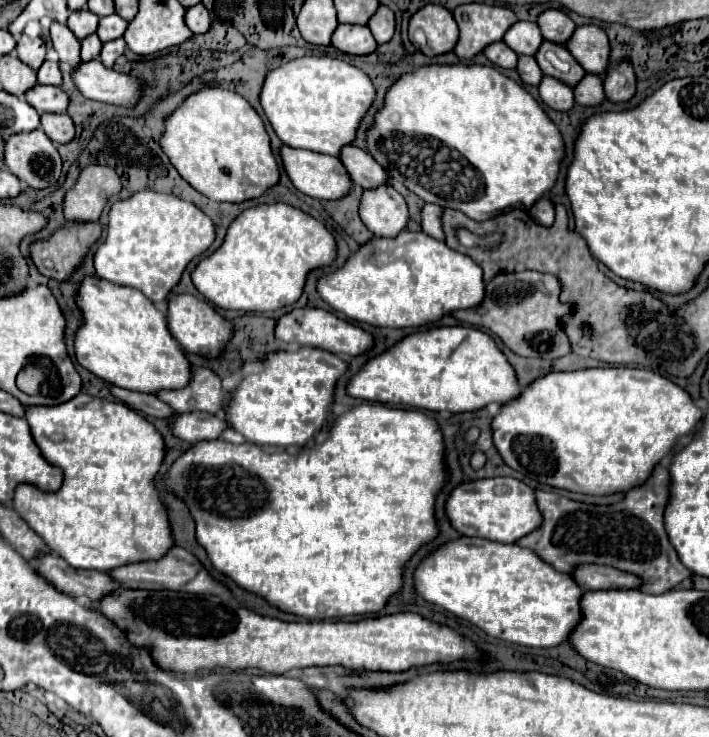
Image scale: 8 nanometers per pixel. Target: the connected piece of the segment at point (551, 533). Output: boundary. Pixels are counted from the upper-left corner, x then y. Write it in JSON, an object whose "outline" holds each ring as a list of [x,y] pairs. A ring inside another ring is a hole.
{"outline":[[[664,463],[654,469],[652,477],[644,485],[628,491],[626,497],[616,505],[586,505],[544,491],[536,491],[536,499],[544,515],[544,523],[540,529],[522,537],[518,543],[536,551],[558,571],[570,573],[574,567],[584,563],[610,565],[640,575],[644,579],[642,591],[646,593],[664,593],[692,575],[684,567],[682,577],[682,563],[664,529],[664,511],[670,501],[670,473]]]}

